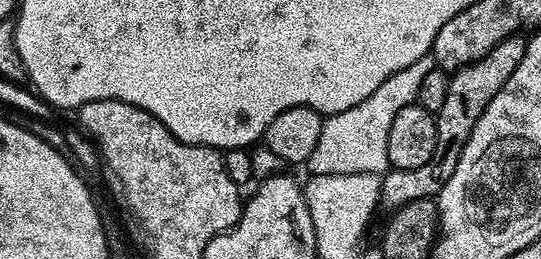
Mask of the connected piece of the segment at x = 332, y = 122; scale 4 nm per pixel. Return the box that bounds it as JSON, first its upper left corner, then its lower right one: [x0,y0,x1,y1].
[308,55,435,175]

